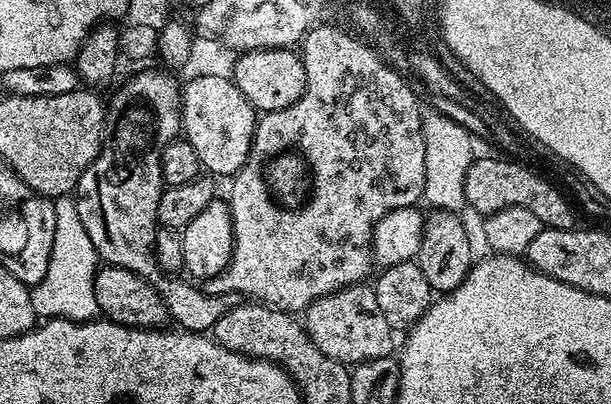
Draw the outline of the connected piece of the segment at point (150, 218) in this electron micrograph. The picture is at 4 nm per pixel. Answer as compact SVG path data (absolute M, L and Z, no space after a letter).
M148 68L145 72L136 72L113 94L112 100L110 96L110 103L106 108L106 139L96 156L96 161L84 171L82 178L76 183L74 199L78 206L78 215L82 217L82 226L86 226L86 234L90 234L90 242L94 242L101 261L116 264L138 274L143 280L149 280L156 293L163 298L169 317L185 332L207 333L214 326L214 322L218 322L218 318L226 314L226 310L234 310L234 306L241 304L242 298L233 292L207 296L203 287L189 282L183 275L161 271L156 263L156 215L160 196L166 187L160 159L164 147L177 139L182 132L182 84L180 80L178 82L172 77L175 75L171 71L163 71Z

